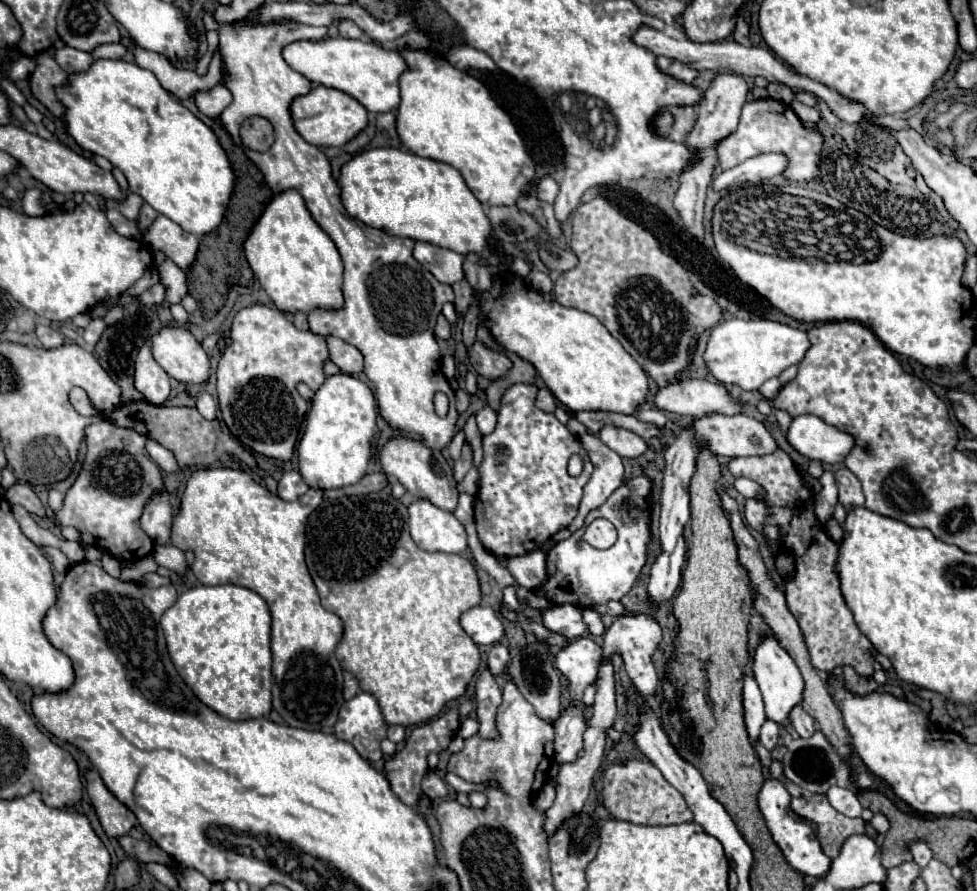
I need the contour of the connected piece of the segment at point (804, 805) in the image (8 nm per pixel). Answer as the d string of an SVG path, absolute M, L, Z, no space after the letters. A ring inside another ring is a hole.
M813 794L809 800L805 796L793 798L791 808L795 814L801 814L801 818L807 818L809 822L817 824L819 830L819 842L829 854L829 858L837 858L841 852L843 842L851 834L863 834L865 832L865 822L863 818L849 818L843 816L841 812L833 810L825 794Z

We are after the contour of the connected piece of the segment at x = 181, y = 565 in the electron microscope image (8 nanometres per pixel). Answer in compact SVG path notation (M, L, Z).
M171 544L155 546L153 558L155 558L155 562L157 562L159 566L165 566L165 568L169 568L169 570L173 570L173 572L179 572L179 574L183 574L185 568L187 568L183 552L181 552L179 548L171 546Z

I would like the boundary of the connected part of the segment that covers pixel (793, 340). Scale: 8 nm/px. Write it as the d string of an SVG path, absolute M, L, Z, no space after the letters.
M754 316L749 320L733 318L713 326L703 360L711 376L715 376L721 384L735 384L743 390L759 390L765 380L779 376L791 364L799 364L807 348L809 340L803 330L764 317Z

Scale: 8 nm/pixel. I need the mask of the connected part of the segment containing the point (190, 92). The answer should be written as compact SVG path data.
M141 46L135 48L133 56L135 56L137 66L151 70L157 76L157 80L161 82L161 86L165 86L165 90L169 90L179 100L187 100L187 98L195 96L197 92L203 92L203 90L207 92L221 82L219 52L215 52L215 56L209 64L209 72L205 76L197 76L191 68L177 70L171 66L171 62L165 56L151 52L151 50L145 50Z

